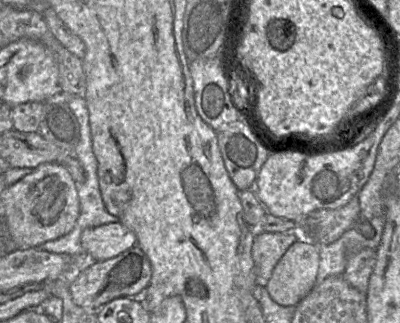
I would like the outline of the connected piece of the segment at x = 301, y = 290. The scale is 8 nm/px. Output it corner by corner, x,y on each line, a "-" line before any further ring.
298,239
273,269
266,288
282,306
296,306
314,288
319,269
318,245

